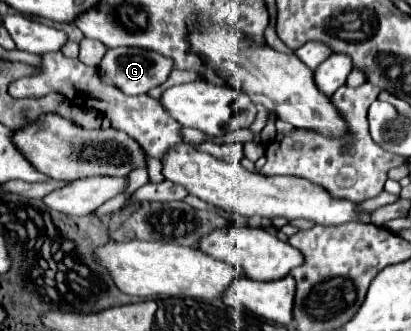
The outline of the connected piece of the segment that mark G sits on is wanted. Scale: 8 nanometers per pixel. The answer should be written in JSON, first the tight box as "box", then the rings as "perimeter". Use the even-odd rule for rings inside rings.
{"box":[98,47,172,95],"perimeter":[[[130,47],[108,49],[106,55],[102,57],[100,67],[98,67],[100,81],[104,85],[118,87],[126,95],[148,93],[150,89],[166,83],[170,71],[172,71],[172,61],[168,61],[166,57],[160,57],[160,53],[152,53],[152,51],[144,51],[144,49],[134,49],[134,47],[132,49]]]}

